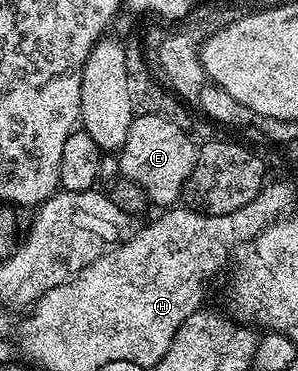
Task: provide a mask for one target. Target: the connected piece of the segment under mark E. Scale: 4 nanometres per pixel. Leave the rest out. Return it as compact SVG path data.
M136 114L135 119L129 124L129 136L125 136L123 149L118 151L119 173L134 184L139 184L147 194L148 203L159 205L159 208L171 208L183 198L183 186L195 167L197 142L191 139L192 135L186 130L177 128L169 120L161 116L145 116Z

